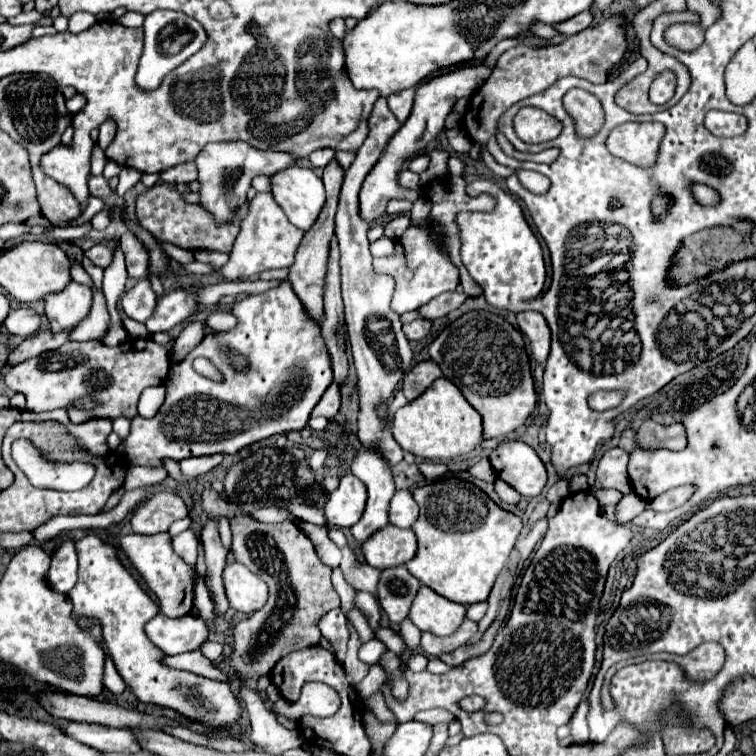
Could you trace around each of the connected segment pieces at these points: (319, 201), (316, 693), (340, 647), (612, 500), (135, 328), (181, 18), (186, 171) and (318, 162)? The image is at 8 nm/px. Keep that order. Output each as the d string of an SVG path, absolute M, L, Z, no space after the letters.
M290 165L282 171L276 171L270 181L272 195L276 203L280 203L290 223L308 231L326 199L322 179L310 167Z
M308 683L302 689L302 695L296 703L288 703L286 699L278 699L274 703L274 711L282 717L288 717L292 723L298 725L304 715L314 717L330 717L340 707L340 697L334 689L324 683Z
M340 609L328 611L328 613L320 619L318 627L320 627L320 631L322 631L322 637L326 637L326 639L336 647L336 651L338 651L336 657L340 659L340 657L344 655L344 651L346 651L346 641L348 641L348 637L350 637L350 631L348 631L348 627L346 627L346 617L344 617L344 613L342 613Z
M598 489L594 491L594 497L600 501L600 505L616 505L622 497L620 491L614 491L614 489Z
M125 317L122 324L128 334L134 339L146 339L150 337L144 323L140 323L132 318Z
M154 11L144 19L144 51L136 71L136 85L144 91L160 87L162 79L204 45L206 33L198 21L178 11Z
M194 162L174 166L160 174L160 180L166 183L189 183L196 181L198 171Z
M324 149L324 151L314 151L308 159L310 159L312 167L320 167L320 169L324 169L324 167L332 161L332 157L334 157L334 151L332 151L332 149Z

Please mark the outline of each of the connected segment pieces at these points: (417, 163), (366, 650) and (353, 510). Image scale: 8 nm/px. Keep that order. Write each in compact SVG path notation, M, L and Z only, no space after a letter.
M422 153L420 157L414 157L406 167L410 169L410 171L416 171L416 173L422 173L422 171L426 171L426 167L428 167L428 163L430 163L430 157L428 157L428 153Z
M372 639L372 641L368 641L366 645L360 647L358 658L366 665L378 665L384 653L386 653L386 645L378 639Z
M342 475L340 485L326 503L328 525L350 529L364 513L364 483L354 475Z

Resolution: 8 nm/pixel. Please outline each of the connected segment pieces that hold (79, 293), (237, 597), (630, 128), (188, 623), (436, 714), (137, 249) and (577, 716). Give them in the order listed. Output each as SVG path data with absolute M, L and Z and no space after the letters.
M70 281L64 291L46 295L44 303L46 303L46 317L50 321L52 331L76 327L90 311L92 289L88 285Z
M242 563L226 565L222 579L224 579L224 591L226 591L230 607L240 613L252 613L260 609L268 599L266 583L258 579Z
M626 122L612 129L608 149L620 159L646 167L652 165L652 159L656 159L656 147L664 134L665 127L659 122Z
M156 615L146 623L146 635L166 655L178 655L200 649L208 641L210 631L200 617L184 615L170 619L166 615Z
M434 708L418 712L415 715L414 720L433 726L441 722L450 723L452 720L454 720L454 716L445 709Z
M126 231L120 237L120 247L126 255L126 269L130 277L146 277L148 275L148 249L132 231Z
M582 701L570 721L572 737L576 743L588 743L588 725L586 725L586 713L588 713L588 703Z

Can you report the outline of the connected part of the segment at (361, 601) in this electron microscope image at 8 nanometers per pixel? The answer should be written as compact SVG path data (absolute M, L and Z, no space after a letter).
M358 591L358 595L356 595L356 609L360 609L368 617L372 629L376 629L380 625L378 623L380 621L380 611L378 611L378 603L376 603L374 595Z

